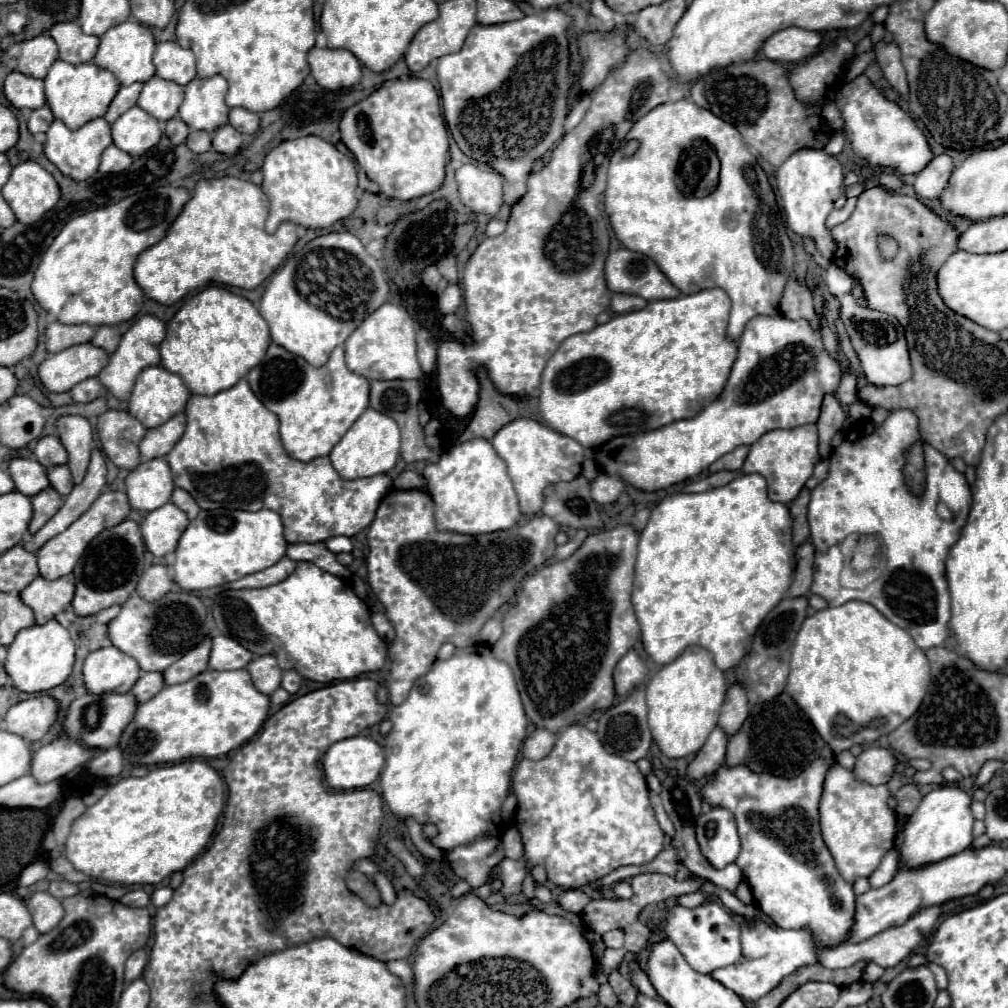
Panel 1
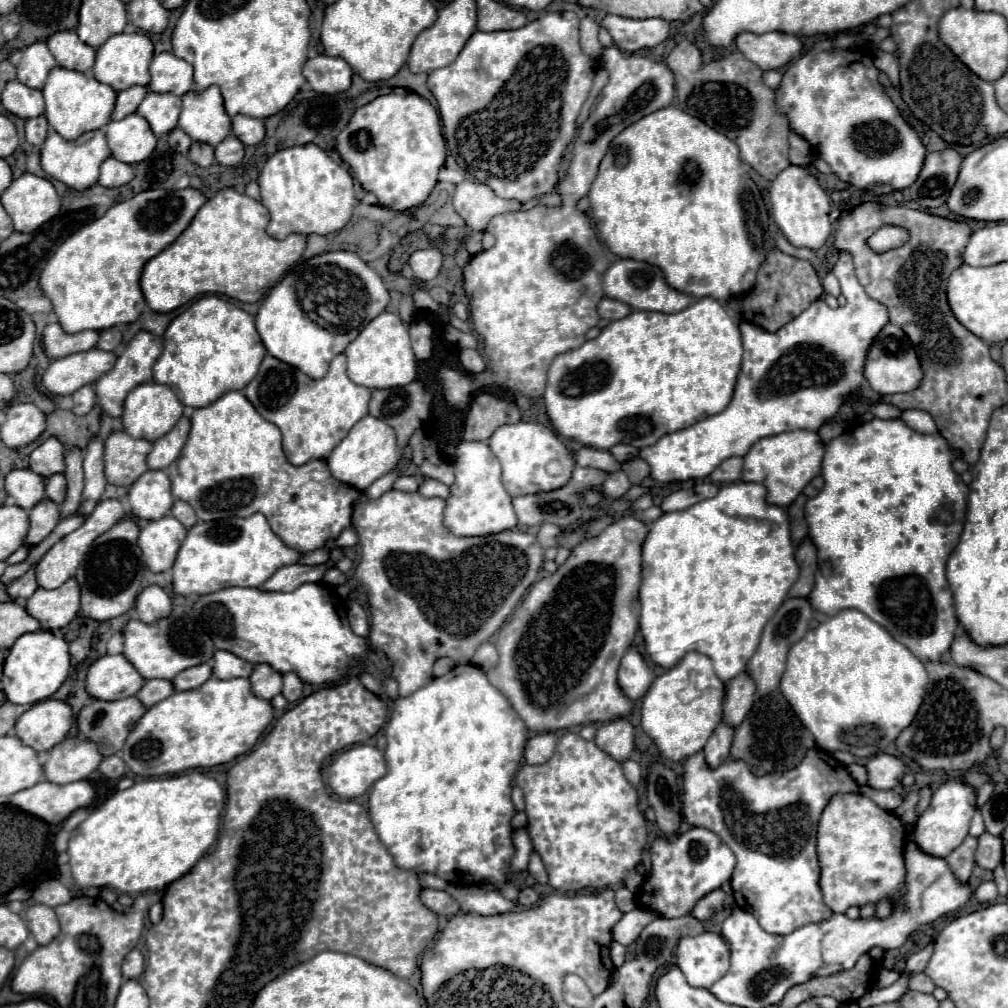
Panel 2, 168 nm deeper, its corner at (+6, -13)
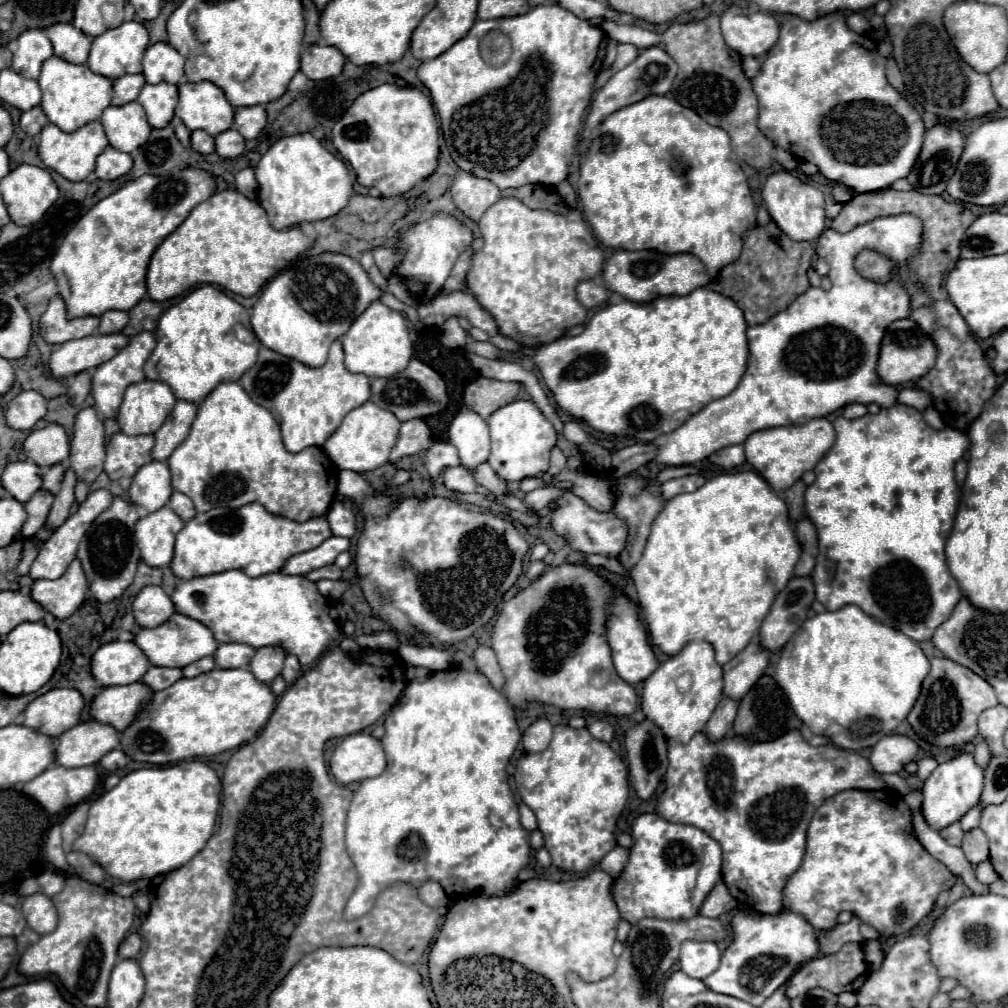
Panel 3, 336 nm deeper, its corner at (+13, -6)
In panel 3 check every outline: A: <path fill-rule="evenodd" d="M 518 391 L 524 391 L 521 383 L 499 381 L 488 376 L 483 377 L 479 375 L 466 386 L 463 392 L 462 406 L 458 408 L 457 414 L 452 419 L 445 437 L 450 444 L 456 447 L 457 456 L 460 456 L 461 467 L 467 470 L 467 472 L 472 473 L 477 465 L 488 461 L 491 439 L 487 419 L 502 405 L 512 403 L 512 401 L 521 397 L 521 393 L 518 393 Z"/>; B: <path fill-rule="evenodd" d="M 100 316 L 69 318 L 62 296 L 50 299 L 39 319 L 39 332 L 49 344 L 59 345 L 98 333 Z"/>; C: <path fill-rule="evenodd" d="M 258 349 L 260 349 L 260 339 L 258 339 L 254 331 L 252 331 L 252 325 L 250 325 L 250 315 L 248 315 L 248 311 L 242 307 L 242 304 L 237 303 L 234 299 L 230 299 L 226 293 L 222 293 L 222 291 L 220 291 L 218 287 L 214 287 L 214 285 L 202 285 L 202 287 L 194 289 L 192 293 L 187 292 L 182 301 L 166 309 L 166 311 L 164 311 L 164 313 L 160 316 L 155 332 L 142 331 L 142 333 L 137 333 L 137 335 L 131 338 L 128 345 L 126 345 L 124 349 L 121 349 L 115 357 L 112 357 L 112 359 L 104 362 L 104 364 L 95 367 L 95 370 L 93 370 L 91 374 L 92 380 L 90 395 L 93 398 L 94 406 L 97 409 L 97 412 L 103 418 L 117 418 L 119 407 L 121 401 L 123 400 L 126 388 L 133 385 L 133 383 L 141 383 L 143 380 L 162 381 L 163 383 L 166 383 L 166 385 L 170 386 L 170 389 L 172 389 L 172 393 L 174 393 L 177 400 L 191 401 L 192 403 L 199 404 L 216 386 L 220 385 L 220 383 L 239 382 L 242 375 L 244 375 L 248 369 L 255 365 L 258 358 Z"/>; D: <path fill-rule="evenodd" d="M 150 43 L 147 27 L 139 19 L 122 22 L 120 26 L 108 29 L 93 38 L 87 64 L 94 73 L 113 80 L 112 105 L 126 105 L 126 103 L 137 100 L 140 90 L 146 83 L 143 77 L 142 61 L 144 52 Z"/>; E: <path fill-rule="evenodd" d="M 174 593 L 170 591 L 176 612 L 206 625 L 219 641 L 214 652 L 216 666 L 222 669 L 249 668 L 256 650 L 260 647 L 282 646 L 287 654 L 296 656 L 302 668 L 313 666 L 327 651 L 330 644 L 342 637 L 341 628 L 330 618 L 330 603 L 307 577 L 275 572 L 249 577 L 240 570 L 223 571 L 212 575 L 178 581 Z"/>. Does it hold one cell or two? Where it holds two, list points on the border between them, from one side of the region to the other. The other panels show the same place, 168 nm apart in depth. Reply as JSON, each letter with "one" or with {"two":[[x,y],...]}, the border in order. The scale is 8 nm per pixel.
{"A":{"two":[[462,405],[472,408],[486,420]]},"B":"one","C":{"two":[[155,332],[155,346],[142,368],[145,379]]},"D":{"two":[[142,74],[140,72],[126,73],[113,80]]},"E":{"two":[[219,643],[244,642],[257,649]]}}

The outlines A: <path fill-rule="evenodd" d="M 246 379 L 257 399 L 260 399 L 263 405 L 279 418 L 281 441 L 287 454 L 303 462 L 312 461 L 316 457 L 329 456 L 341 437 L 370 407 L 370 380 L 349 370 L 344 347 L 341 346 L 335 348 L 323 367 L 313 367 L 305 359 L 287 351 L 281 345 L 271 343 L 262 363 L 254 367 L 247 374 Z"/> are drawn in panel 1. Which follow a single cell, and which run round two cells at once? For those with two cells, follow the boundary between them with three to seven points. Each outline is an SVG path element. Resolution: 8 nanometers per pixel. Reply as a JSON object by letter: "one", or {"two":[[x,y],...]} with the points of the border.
{"A":"one"}

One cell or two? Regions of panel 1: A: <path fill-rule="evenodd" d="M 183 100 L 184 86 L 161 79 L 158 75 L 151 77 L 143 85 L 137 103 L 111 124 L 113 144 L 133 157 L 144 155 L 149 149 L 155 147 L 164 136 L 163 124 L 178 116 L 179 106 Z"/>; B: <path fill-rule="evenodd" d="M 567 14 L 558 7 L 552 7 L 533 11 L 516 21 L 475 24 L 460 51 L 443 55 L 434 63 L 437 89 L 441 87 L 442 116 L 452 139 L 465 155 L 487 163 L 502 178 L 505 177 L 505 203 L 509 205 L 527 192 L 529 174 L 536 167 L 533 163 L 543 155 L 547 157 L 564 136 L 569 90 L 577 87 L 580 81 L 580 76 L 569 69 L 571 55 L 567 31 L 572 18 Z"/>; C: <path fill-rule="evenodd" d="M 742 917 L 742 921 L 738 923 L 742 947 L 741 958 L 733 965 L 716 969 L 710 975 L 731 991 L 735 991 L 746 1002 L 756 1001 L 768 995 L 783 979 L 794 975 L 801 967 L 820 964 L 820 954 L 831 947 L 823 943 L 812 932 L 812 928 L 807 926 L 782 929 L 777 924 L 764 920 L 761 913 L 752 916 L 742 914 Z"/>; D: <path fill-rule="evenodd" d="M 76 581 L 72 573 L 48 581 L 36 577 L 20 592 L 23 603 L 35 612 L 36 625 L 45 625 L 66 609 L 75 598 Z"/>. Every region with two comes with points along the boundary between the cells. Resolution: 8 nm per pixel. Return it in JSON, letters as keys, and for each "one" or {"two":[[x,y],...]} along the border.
{"A":{"two":[[136,103],[149,113],[162,125]]},"B":"one","C":"one","D":"one"}

